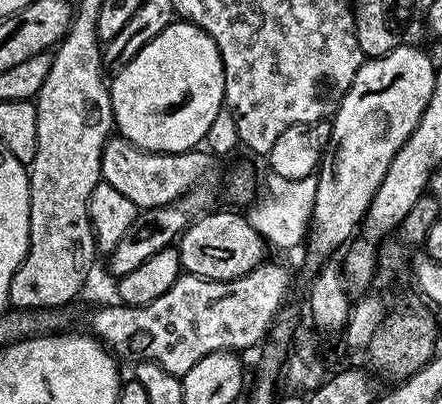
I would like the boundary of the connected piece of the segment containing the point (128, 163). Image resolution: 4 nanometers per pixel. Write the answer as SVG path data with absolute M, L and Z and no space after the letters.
M118 134L105 142L101 158L102 183L115 187L136 210L163 208L188 195L200 183L203 171L213 161L212 153L206 150L189 152L146 152Z

